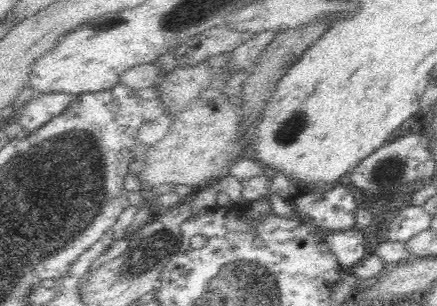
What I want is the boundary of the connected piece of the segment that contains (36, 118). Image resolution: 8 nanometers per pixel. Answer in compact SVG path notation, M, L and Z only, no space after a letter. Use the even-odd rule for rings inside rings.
M66 93L39 94L18 111L16 121L27 133L44 126L52 117L58 116L76 100L76 95Z

